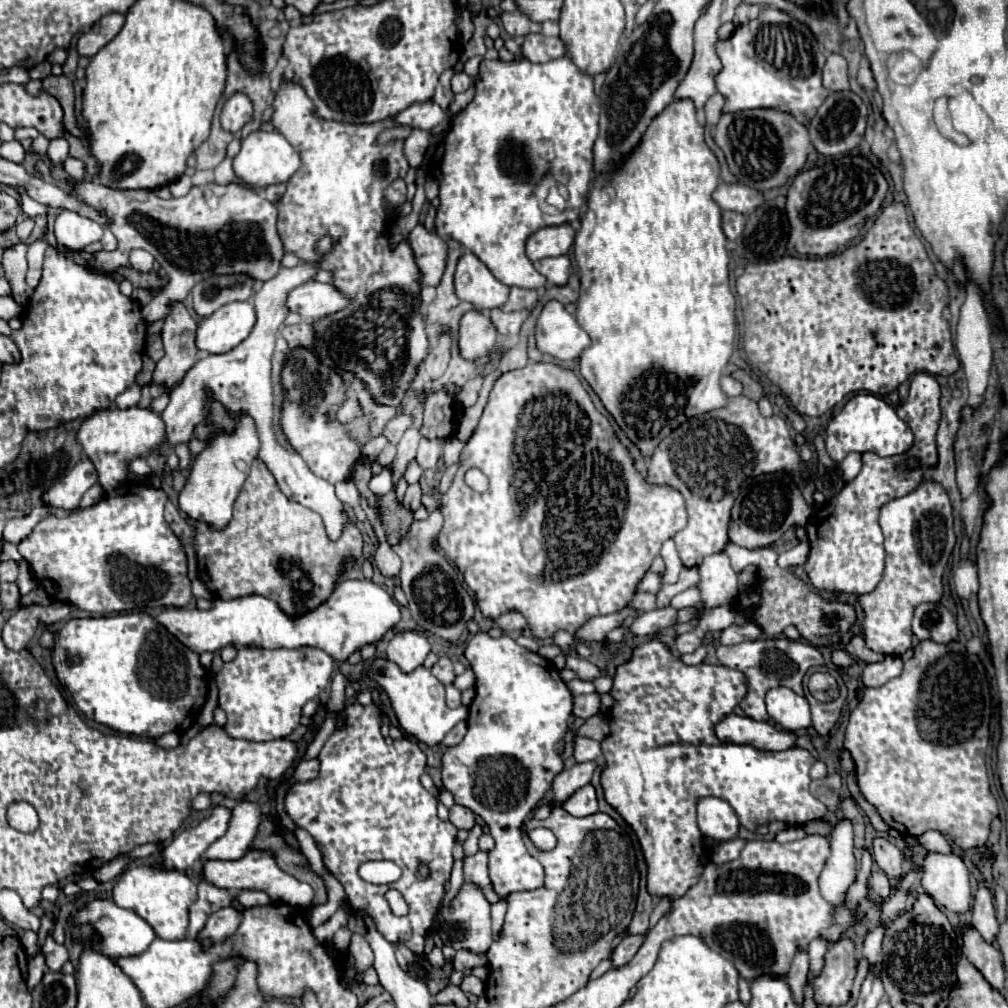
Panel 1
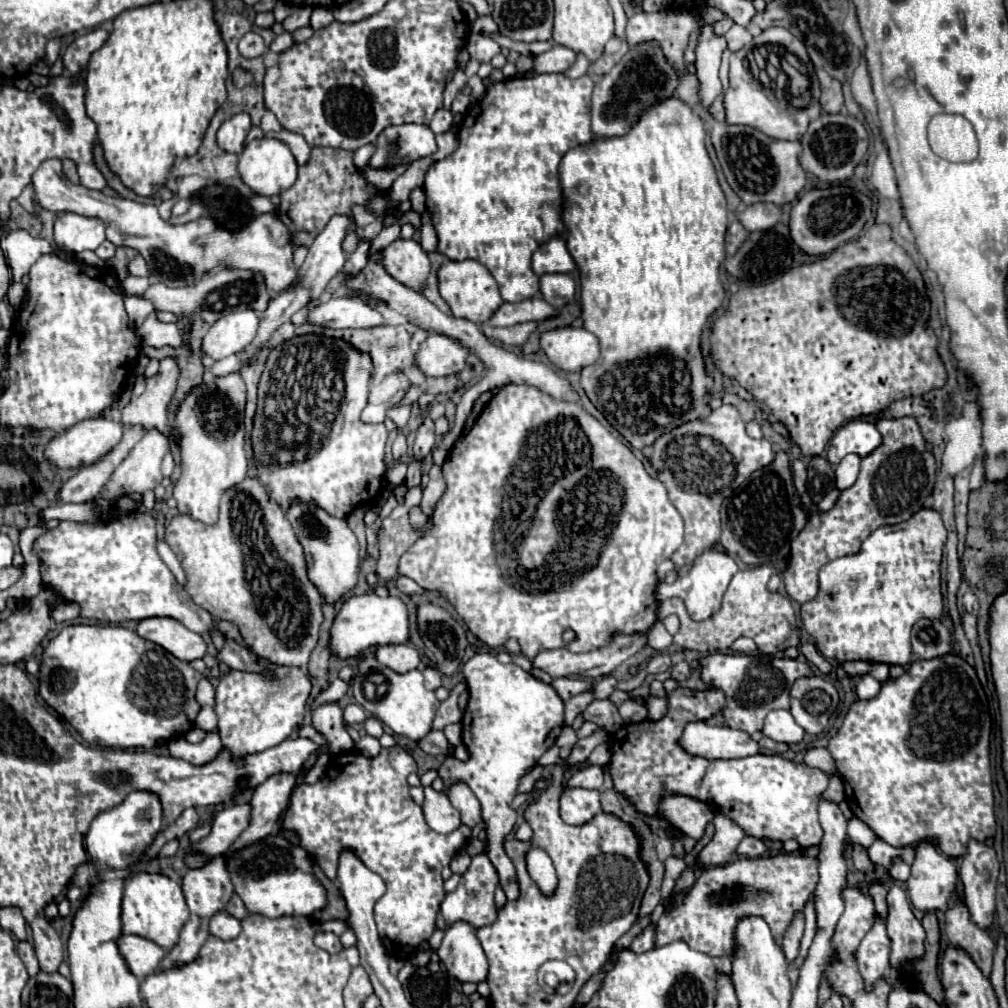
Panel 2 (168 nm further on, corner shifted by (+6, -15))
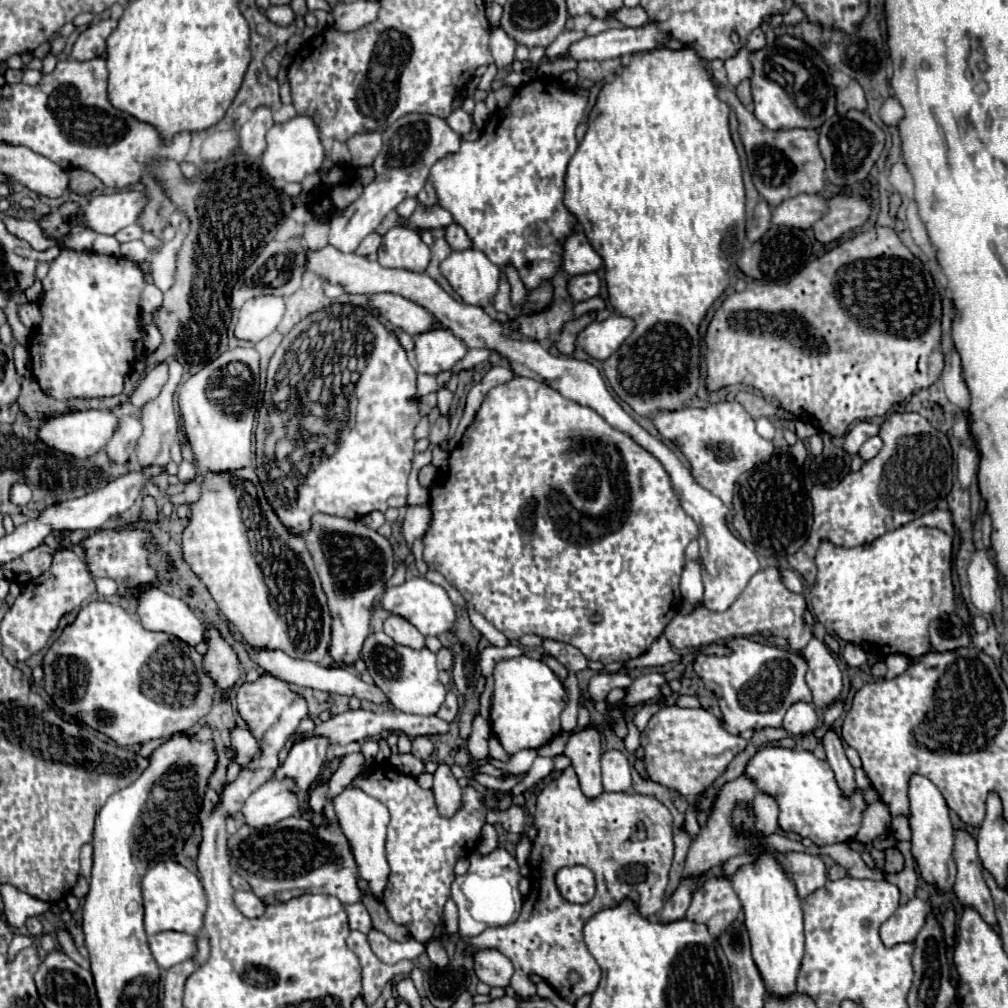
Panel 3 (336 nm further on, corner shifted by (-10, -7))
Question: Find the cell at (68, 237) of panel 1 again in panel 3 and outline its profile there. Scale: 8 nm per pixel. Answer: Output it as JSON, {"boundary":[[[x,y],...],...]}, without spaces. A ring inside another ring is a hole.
{"boundary":[[[126,189],[126,191],[114,191],[114,193],[100,193],[90,199],[90,205],[84,209],[84,219],[86,227],[94,229],[96,233],[104,235],[114,235],[116,231],[124,229],[130,223],[136,223],[140,213],[144,211],[148,203],[148,195],[140,189]]]}

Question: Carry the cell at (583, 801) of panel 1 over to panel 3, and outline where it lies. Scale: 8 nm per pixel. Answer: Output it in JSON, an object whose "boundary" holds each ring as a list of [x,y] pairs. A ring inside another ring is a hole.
{"boundary":[[[588,723],[580,731],[572,733],[566,741],[564,755],[572,761],[572,767],[580,779],[580,787],[586,797],[598,797],[604,787],[600,779],[600,731],[594,723]]]}

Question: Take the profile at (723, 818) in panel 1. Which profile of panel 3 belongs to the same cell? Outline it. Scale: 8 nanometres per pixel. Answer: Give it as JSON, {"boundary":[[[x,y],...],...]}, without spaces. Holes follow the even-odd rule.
{"boundary":[[[678,705],[662,707],[654,713],[640,733],[636,757],[642,759],[648,777],[660,785],[682,793],[690,803],[696,803],[704,791],[724,773],[728,763],[746,747],[746,739],[730,735],[706,709],[684,709]]]}

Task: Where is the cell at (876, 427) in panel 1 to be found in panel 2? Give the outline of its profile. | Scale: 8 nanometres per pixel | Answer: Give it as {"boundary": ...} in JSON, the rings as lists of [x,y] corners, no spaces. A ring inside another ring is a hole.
{"boundary":[[[852,419],[844,423],[830,439],[826,459],[832,465],[838,465],[850,453],[856,453],[858,457],[866,457],[876,447],[880,447],[880,443],[882,443],[882,435],[874,423]]]}

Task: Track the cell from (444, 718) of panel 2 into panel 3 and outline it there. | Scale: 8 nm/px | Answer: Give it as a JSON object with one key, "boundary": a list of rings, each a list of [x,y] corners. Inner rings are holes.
{"boundary":[[[454,691],[446,693],[446,699],[444,699],[444,703],[442,703],[442,707],[440,707],[440,711],[436,715],[440,719],[444,719],[444,721],[456,719],[456,715],[458,715],[458,695]]]}

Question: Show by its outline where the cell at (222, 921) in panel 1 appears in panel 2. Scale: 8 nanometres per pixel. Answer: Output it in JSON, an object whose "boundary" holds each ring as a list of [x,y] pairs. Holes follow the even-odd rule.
{"boundary":[[[220,911],[210,919],[210,935],[218,939],[236,939],[240,933],[240,921],[234,919],[230,913]]]}

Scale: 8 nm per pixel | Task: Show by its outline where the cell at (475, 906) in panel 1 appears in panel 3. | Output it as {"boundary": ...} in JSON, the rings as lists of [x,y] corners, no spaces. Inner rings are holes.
{"boundary":[[[488,949],[474,955],[474,971],[480,981],[490,987],[508,987],[512,977],[512,963],[506,955]]]}

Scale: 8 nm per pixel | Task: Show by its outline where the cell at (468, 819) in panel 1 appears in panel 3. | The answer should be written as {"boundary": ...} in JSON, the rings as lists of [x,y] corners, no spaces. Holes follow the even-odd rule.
{"boundary":[[[440,763],[438,769],[434,771],[434,787],[432,787],[432,791],[436,795],[436,805],[438,805],[440,815],[452,817],[460,809],[462,789],[458,787],[456,777],[452,775],[452,771],[450,771],[450,767],[446,763]]]}

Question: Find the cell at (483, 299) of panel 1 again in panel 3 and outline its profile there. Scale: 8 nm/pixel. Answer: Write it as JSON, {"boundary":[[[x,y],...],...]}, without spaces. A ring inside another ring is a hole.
{"boundary":[[[478,249],[452,251],[440,263],[440,271],[468,305],[488,303],[498,291],[498,279],[502,273],[502,269]]]}

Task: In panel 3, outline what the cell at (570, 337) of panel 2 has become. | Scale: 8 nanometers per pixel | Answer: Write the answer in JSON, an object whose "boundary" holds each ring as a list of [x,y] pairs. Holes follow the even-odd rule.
{"boundary":[[[612,313],[606,321],[590,323],[576,339],[576,343],[594,359],[608,359],[634,331],[634,319]]]}

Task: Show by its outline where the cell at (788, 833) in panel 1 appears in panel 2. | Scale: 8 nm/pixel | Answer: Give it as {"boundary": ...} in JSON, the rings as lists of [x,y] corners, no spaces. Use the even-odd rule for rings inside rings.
{"boundary":[[[744,837],[742,843],[736,847],[738,855],[744,857],[762,857],[768,851],[768,847],[764,845],[762,839],[754,839],[754,837]]]}

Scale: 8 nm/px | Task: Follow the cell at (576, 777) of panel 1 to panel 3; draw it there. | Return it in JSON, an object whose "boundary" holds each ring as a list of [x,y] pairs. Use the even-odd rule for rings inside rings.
{"boundary":[[[606,751],[602,755],[602,785],[606,791],[630,791],[632,775],[628,757],[622,751]]]}

